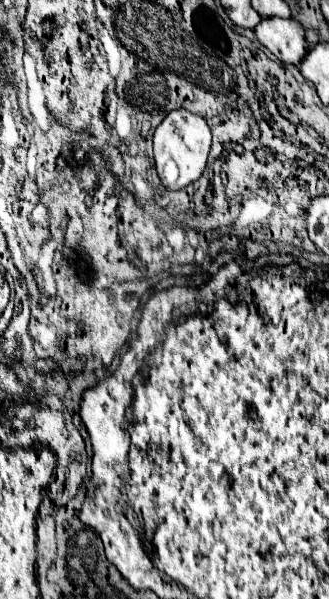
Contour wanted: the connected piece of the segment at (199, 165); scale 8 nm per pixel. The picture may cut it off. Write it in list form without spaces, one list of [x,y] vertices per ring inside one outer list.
[[[186,108],[172,110],[154,132],[154,158],[156,170],[162,184],[170,190],[180,190],[194,180],[198,180],[206,168],[206,160],[210,154],[212,134],[206,120]]]

